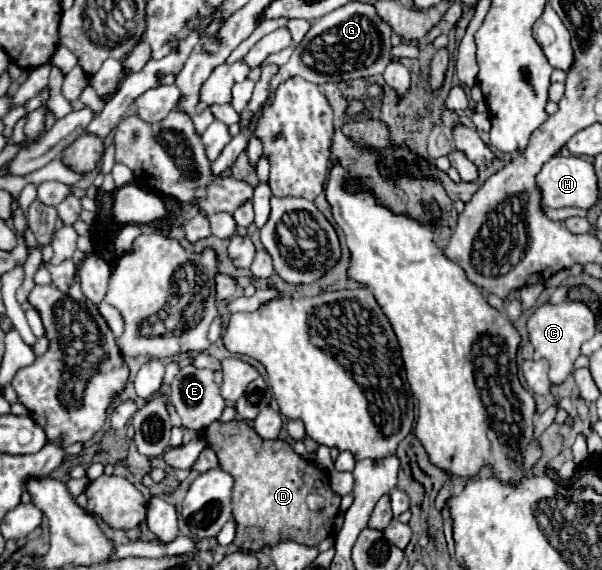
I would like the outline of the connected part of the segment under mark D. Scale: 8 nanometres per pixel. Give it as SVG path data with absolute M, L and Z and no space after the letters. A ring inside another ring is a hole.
M215 420L205 432L203 438L207 440L207 446L217 454L219 458L219 466L229 472L235 478L233 484L233 518L237 522L237 536L233 540L233 544L241 550L251 550L257 552L261 548L271 548L279 542L297 542L297 544L305 544L305 546L317 546L315 542L319 542L321 538L327 538L333 530L333 518L339 510L339 496L335 496L329 488L329 476L325 472L321 472L313 462L303 460L301 456L297 456L293 452L293 448L283 442L283 440L263 440L251 426L247 426L241 420L231 420L231 422L219 422ZM309 492L317 492L321 496L327 498L327 508L323 508L321 512L309 512L307 508L307 496ZM253 528L261 530L261 536L255 538L251 532Z

